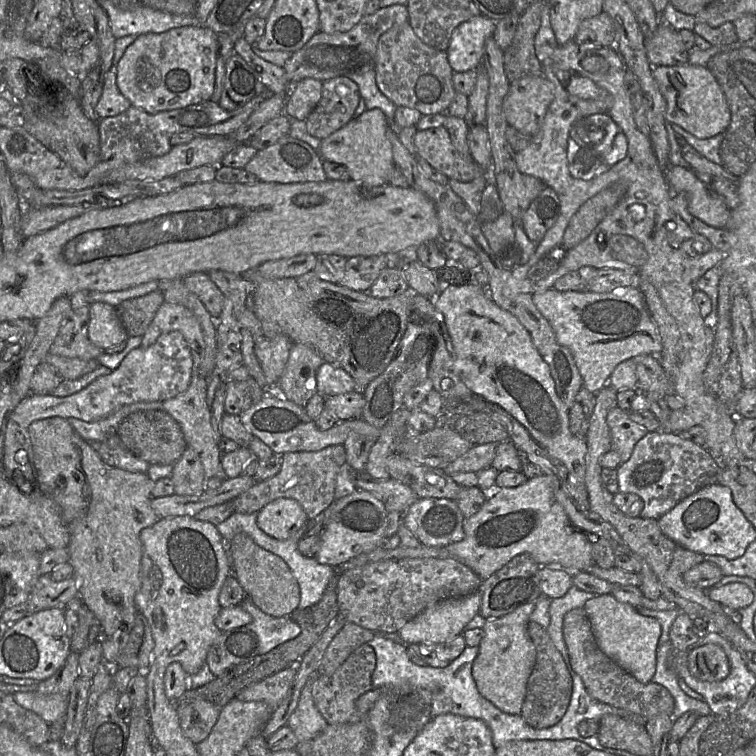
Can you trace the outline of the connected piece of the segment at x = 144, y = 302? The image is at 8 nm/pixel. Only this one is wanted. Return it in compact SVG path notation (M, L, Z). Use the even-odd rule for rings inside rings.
M157 290L139 298L126 300L115 307L128 336L142 337L164 301L163 294Z

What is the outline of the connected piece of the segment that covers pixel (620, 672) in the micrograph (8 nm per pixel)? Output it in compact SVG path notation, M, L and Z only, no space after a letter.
M575 608L565 614L563 637L570 664L581 677L590 697L613 707L641 715L645 720L661 714L672 715L674 698L669 690L652 681L649 683L639 682L600 650L583 608Z

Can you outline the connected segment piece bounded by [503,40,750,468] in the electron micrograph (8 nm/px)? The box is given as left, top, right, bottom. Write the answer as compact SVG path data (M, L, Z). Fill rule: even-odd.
M570 40L563 45L558 45L551 56L541 63L541 67L543 76L555 86L554 99L548 107L542 127L531 137L529 145L516 153L515 160L521 173L540 179L545 186L552 188L557 193L560 201L560 214L555 224L545 233L543 239L537 243L535 252L529 261L524 265L516 265L511 269L511 276L503 289L503 293L506 296L516 296L519 293L534 294L546 291L553 288L559 278L583 266L591 266L595 269L611 268L626 272L640 272L642 276L646 276L657 289L664 306L676 320L680 331L682 350L676 375L672 377L673 392L684 401L685 408L701 416L699 425L706 431L704 447L721 467L749 466L750 462L739 450L734 438L733 431L736 415L726 413L724 407L709 395L704 388L703 373L715 340L714 322L701 316L699 307L694 300L696 290L694 284L685 282L683 279L684 262L689 256L680 248L671 246L669 242L666 223L673 221L676 217L676 213L671 208L671 200L674 194L666 179L666 174L658 164L650 137L644 135L635 123L631 101L624 87L626 66L622 57L615 47L586 49L576 44L574 40ZM557 70L574 70L578 75L591 79L597 86L605 89L608 96L599 100L584 100L569 94L556 76ZM615 182L625 182L627 184L626 194L585 240L572 249L565 249L562 245L563 236L572 216L587 200ZM616 234L631 236L644 245L648 253L648 260L640 270L636 270L630 264L622 262L612 255L609 239Z

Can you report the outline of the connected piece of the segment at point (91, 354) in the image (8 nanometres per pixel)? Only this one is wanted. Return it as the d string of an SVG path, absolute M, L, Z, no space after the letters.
M89 312L71 313L62 324L49 353L68 358L96 360L105 350L95 346L88 338Z

